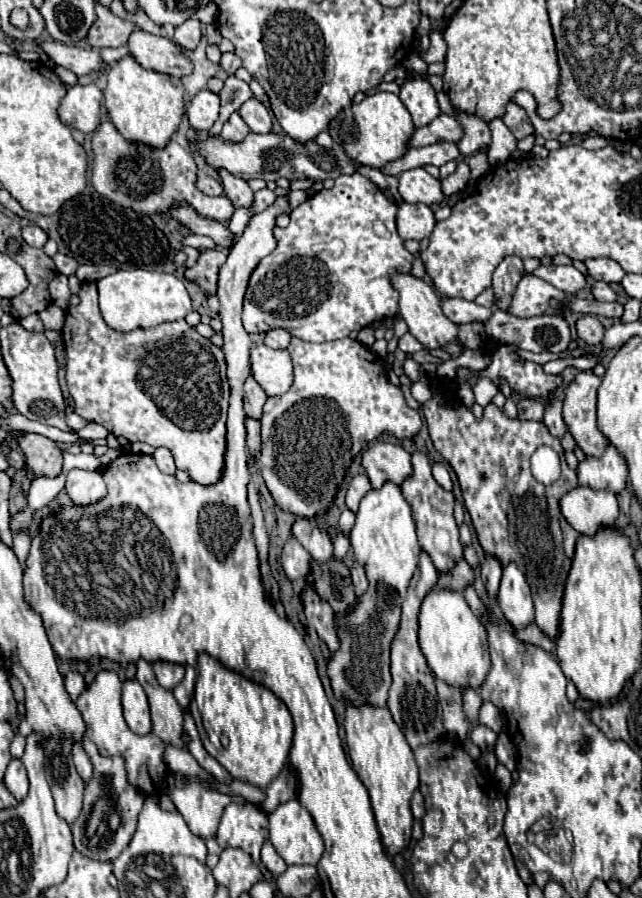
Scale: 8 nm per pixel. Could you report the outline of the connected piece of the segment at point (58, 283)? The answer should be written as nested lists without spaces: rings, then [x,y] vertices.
[[[59,274],[51,284],[49,284],[49,292],[51,292],[51,298],[53,298],[53,304],[67,310],[69,306],[69,298],[71,298],[71,290],[67,286],[67,276]]]

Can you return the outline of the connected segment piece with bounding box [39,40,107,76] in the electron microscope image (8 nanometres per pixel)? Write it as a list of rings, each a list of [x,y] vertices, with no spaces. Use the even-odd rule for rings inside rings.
[[[55,40],[41,42],[39,46],[49,54],[49,58],[55,64],[69,68],[71,72],[77,72],[77,76],[87,76],[91,72],[107,68],[107,64],[101,60],[99,50],[93,50],[93,48],[67,46],[67,44],[61,44],[61,42],[55,42]]]

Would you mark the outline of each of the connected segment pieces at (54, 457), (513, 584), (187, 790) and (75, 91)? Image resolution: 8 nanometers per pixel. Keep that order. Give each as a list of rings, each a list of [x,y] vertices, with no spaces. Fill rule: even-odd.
[[[15,432],[13,436],[19,448],[25,454],[25,470],[27,478],[35,480],[39,476],[55,478],[63,470],[63,452],[57,442],[39,436],[39,434],[21,434]]]
[[[513,562],[503,568],[497,602],[499,602],[507,622],[515,630],[521,630],[533,622],[531,590],[529,590],[529,584],[525,582],[523,572]]]
[[[187,778],[185,788],[171,790],[171,800],[177,806],[177,810],[183,814],[189,830],[195,836],[207,840],[215,836],[223,808],[237,798],[213,792],[201,780]]]
[[[95,82],[85,86],[71,86],[59,106],[61,122],[71,128],[79,128],[85,134],[93,132],[99,126],[101,98],[103,92]]]

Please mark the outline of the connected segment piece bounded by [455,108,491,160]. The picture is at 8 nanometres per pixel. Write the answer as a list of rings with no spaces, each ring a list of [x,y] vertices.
[[[455,108],[455,116],[461,120],[461,124],[465,128],[465,136],[459,142],[459,152],[461,152],[459,160],[465,160],[479,152],[485,152],[491,144],[491,130],[489,130],[487,122],[473,114],[465,114],[459,108]]]

